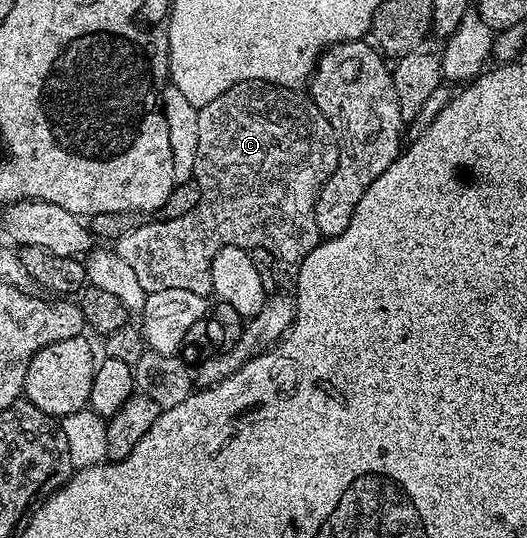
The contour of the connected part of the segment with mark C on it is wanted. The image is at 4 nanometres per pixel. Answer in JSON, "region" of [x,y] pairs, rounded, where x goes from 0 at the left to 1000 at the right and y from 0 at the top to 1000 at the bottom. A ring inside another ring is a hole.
{"region":[[[450,154],[440,158],[410,188],[395,188],[395,195],[376,201],[376,223],[380,225],[380,262],[372,262],[372,307],[368,316],[376,322],[376,333],[381,333],[385,372],[380,396],[366,396],[343,407],[343,413],[315,414],[315,420],[277,422],[275,428],[258,429],[250,422],[235,428],[231,439],[224,444],[220,465],[224,476],[235,485],[243,485],[245,496],[258,506],[258,517],[266,520],[266,530],[273,530],[279,545],[307,537],[357,537],[359,543],[397,550],[406,539],[402,530],[402,485],[410,470],[427,459],[463,459],[480,463],[499,459],[509,463],[522,478],[522,483],[552,493],[571,489],[584,470],[607,450],[600,403],[596,401],[596,383],[603,372],[607,351],[630,329],[630,322],[641,305],[641,257],[615,210],[596,193],[596,186],[583,180],[571,167],[554,162],[526,162],[520,154]]]}

